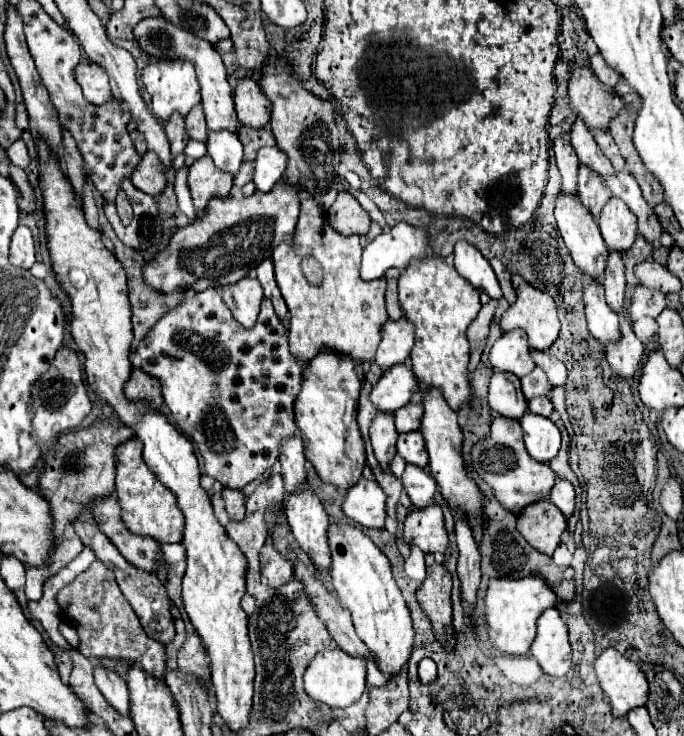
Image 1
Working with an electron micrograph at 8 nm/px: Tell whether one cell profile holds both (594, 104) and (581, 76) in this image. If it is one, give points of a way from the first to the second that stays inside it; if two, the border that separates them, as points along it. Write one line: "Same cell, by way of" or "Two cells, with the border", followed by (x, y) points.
Same cell, by way of (594, 86)

